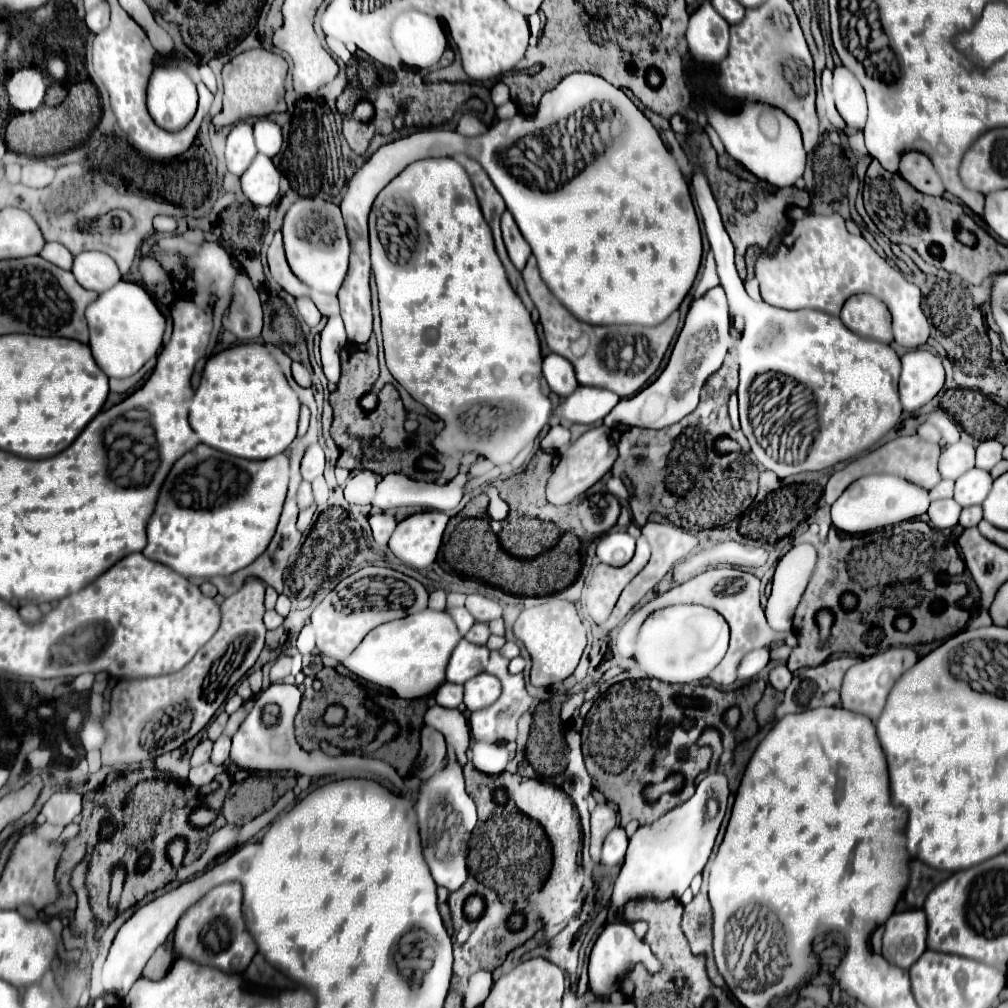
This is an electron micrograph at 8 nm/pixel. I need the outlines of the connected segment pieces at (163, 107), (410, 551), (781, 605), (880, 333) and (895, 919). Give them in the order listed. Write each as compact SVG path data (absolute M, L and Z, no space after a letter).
M158 66L154 70L148 84L148 112L160 128L170 132L184 128L194 118L196 106L198 106L196 84L184 70L180 70L178 66Z
M418 512L398 522L390 536L390 550L406 566L422 570L428 568L442 544L442 534L450 516L444 512Z
M796 544L780 558L776 572L774 572L774 578L772 578L772 594L770 594L768 604L764 608L766 620L772 630L790 630L792 628L794 610L806 590L806 584L814 572L814 566L816 566L816 550L812 544Z
M856 294L848 298L840 312L840 320L848 330L852 330L858 336L880 340L884 344L890 344L892 338L892 316L888 314L888 308L880 298L872 294Z
M906 910L892 914L886 922L882 956L900 966L910 968L926 950L926 918L922 910Z

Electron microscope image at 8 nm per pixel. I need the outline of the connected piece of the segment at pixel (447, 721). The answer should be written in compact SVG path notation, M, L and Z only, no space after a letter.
M432 706L424 714L424 722L434 730L442 732L446 738L446 746L454 750L456 760L460 764L466 764L466 750L470 746L470 728L462 712L442 706Z

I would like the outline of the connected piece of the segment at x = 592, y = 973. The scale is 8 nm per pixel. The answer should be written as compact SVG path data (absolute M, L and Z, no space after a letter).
M610 922L602 930L602 934L598 936L598 940L596 940L594 948L592 948L592 954L590 954L590 966L588 966L590 990L596 996L608 996L612 992L612 988L616 984L620 984L626 978L626 974L630 974L632 968L638 962L650 962L650 960L652 960L650 958L650 948L636 938L636 934L634 934L630 924Z

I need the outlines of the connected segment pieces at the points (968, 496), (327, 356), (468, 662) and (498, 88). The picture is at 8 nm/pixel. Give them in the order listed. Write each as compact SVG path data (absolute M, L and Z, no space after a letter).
M968 470L964 476L956 480L956 490L954 490L954 500L960 506L974 506L982 504L984 498L988 496L992 488L992 476L986 470Z
M332 316L328 318L328 324L322 330L322 340L320 340L322 364L324 364L324 372L330 382L336 382L340 378L340 368L338 368L340 348L342 348L342 318Z
M460 640L456 650L450 656L446 680L454 684L464 684L466 680L474 678L476 674L486 670L490 650L486 646L476 646L466 640Z
M498 82L498 84L494 84L494 88L492 88L492 92L490 92L490 98L492 98L494 106L502 106L502 104L506 104L506 102L510 100L508 86L506 86L504 82Z

